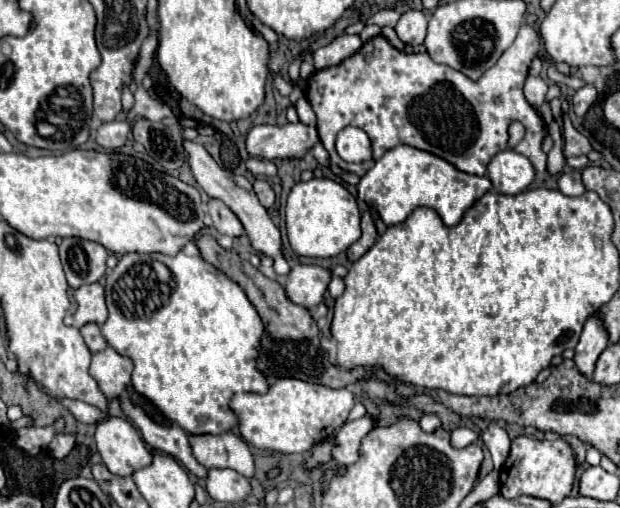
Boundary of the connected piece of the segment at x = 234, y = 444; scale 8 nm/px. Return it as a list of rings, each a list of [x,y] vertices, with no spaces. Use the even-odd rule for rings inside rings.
[[[187,434],[195,460],[205,468],[233,468],[239,474],[253,476],[253,456],[241,436],[225,434]]]

